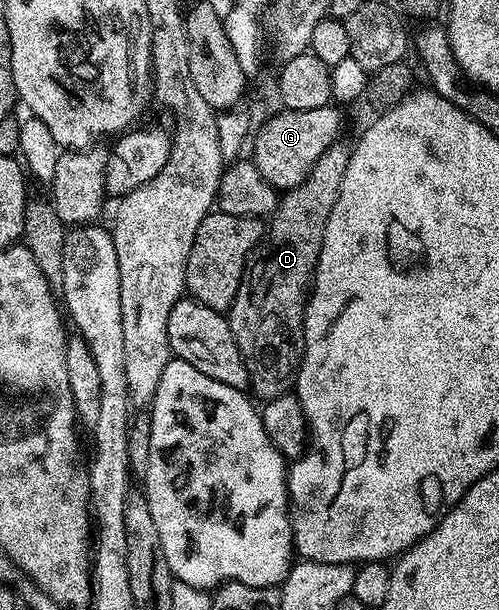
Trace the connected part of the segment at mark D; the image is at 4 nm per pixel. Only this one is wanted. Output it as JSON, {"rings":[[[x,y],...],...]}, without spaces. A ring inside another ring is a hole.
{"rings":[[[340,139],[329,146],[325,155],[321,155],[321,159],[313,163],[313,171],[305,175],[303,182],[280,196],[270,218],[265,240],[248,260],[245,276],[229,310],[233,340],[237,343],[247,368],[250,392],[263,403],[290,393],[295,388],[295,377],[303,362],[303,313],[307,310],[315,264],[321,255],[321,243],[325,239],[325,223],[329,223],[329,214],[333,211],[333,203],[337,203],[337,195],[341,195],[341,179],[345,179],[345,167],[349,167],[351,158],[352,146],[346,145],[345,141]]]}

